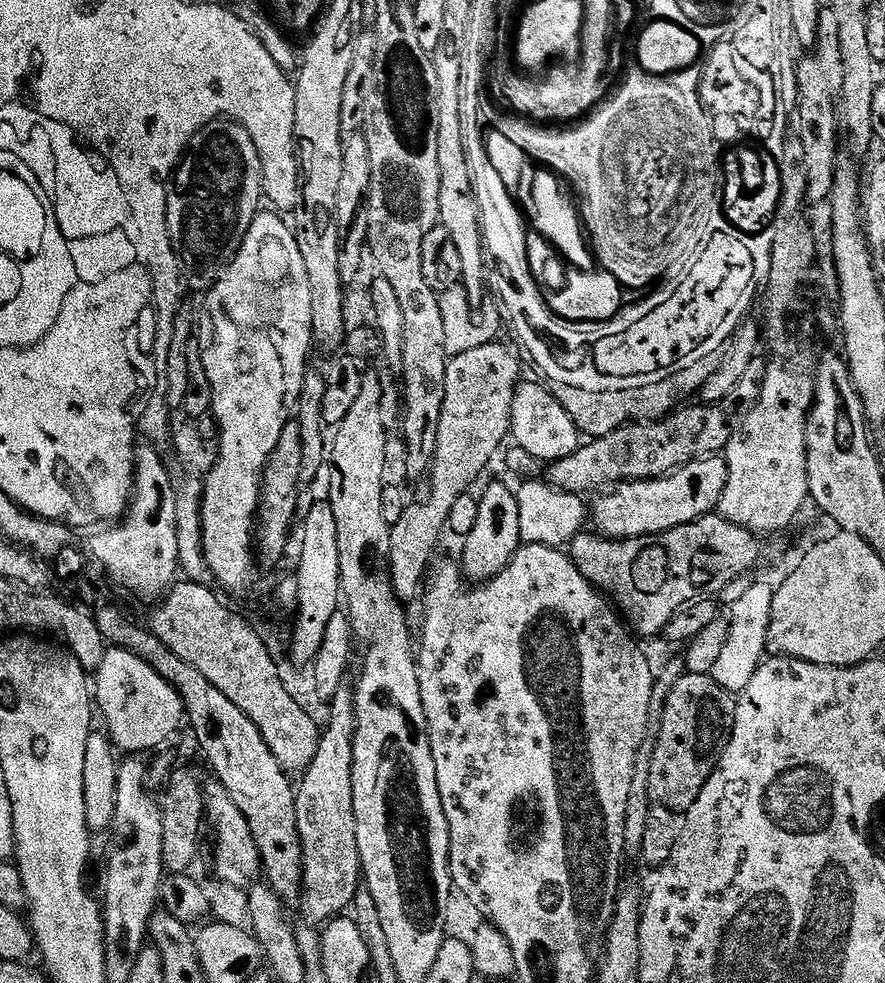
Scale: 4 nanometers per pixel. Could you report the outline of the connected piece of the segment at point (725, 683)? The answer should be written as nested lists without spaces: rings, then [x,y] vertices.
[[[757,582],[737,604],[731,605],[730,634],[726,638],[726,647],[722,649],[718,662],[714,662],[714,670],[710,674],[712,680],[718,682],[718,686],[730,693],[744,692],[746,686],[750,686],[750,678],[754,678],[758,666],[765,659],[775,593],[773,585]]]

